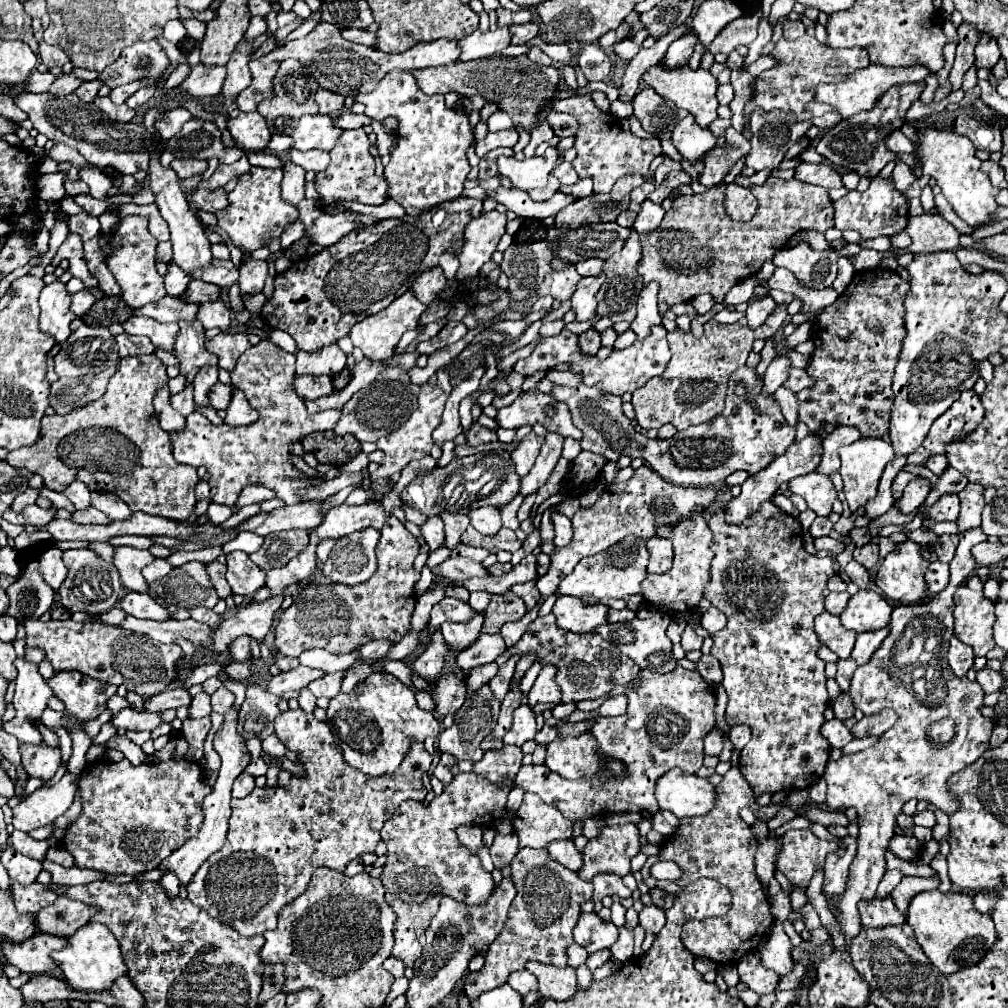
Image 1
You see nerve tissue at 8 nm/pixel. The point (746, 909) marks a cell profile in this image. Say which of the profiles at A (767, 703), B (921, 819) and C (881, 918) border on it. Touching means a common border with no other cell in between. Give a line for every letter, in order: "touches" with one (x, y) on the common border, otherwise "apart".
A: touches (746, 781)
B: apart
C: apart

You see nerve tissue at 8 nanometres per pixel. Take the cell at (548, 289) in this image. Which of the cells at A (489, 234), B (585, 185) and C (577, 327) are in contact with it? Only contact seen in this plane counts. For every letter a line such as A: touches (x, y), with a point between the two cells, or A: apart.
A: apart
B: apart
C: apart

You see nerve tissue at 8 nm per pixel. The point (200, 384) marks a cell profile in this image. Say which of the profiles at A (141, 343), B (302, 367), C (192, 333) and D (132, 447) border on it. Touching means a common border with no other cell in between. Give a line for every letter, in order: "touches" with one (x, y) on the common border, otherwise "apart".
A: apart
B: apart
C: touches (199, 368)
D: apart

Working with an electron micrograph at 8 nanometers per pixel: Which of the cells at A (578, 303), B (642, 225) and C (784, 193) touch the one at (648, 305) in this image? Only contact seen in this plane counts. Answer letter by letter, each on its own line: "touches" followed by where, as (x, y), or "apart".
A: apart
B: apart
C: touches (658, 289)

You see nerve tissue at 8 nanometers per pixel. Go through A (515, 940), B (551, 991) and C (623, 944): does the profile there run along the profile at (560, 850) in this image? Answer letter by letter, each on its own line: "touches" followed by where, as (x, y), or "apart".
A: touches (559, 862)
B: apart
C: apart

